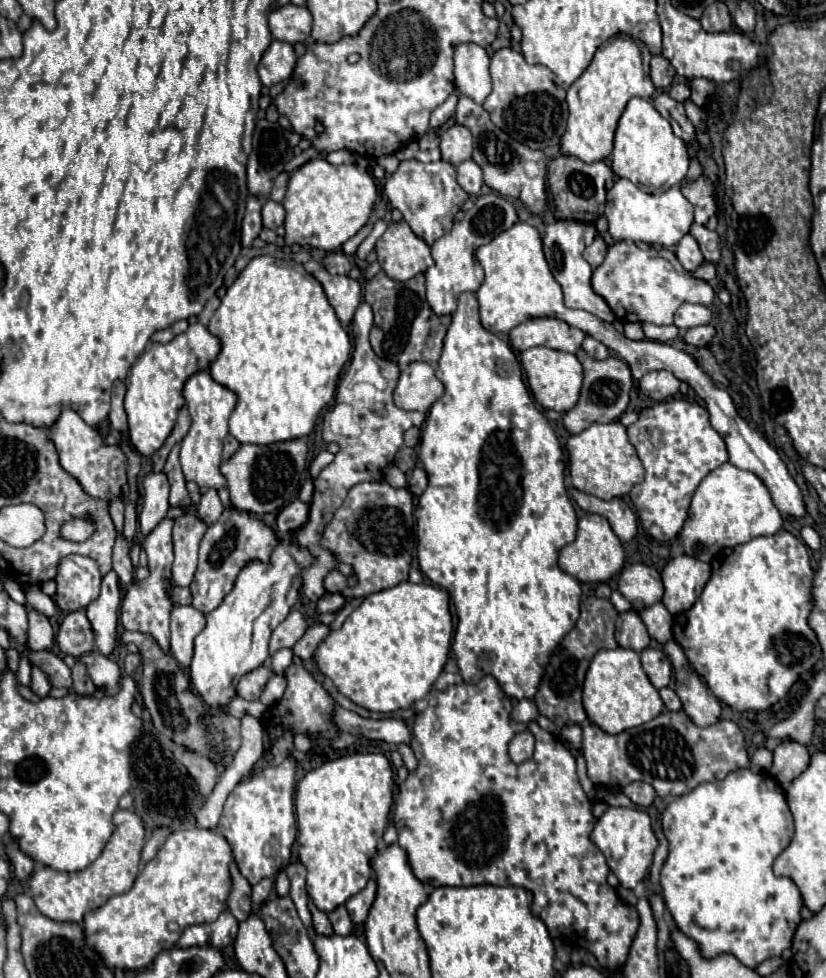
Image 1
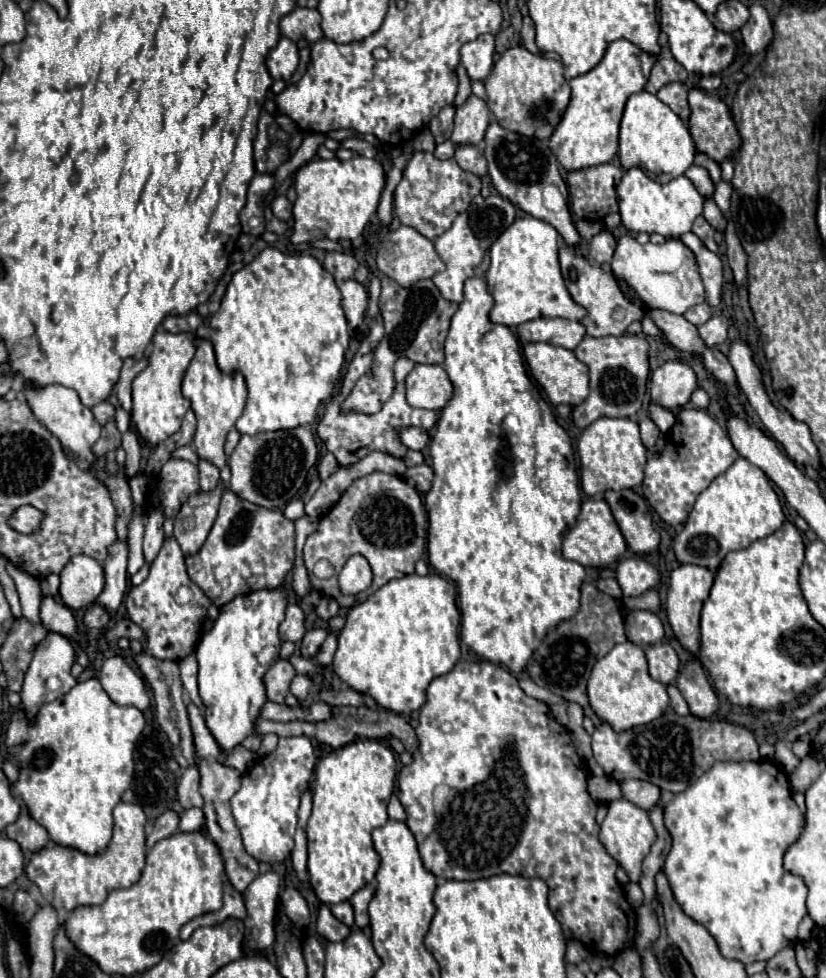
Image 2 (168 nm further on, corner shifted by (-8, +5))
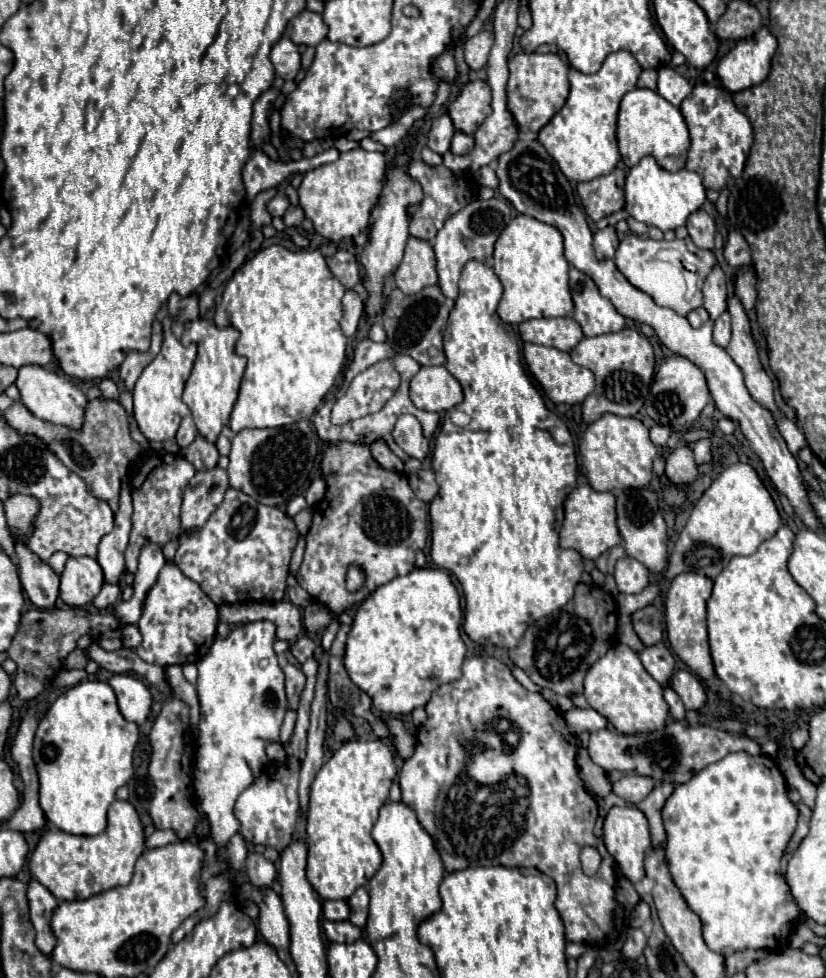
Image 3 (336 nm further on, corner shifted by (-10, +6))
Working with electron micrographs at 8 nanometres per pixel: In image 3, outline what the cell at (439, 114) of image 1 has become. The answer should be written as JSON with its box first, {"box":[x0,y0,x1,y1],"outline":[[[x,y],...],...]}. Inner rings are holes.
{"box":[427,114,455,154],"outline":[[[441,114],[433,120],[433,126],[427,134],[427,146],[437,152],[437,154],[443,154],[449,150],[451,146],[451,140],[453,140],[453,134],[455,134],[455,126],[453,126],[453,120],[449,118],[449,114]]]}

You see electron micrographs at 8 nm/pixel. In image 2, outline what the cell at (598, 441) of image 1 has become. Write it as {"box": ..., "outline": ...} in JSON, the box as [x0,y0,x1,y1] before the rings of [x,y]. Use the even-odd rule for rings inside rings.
{"box":[577,417,647,495],"outline":[[[601,417],[591,423],[579,437],[577,453],[581,459],[581,487],[587,495],[601,495],[609,489],[621,491],[643,483],[647,449],[639,437],[639,425],[633,419]]]}

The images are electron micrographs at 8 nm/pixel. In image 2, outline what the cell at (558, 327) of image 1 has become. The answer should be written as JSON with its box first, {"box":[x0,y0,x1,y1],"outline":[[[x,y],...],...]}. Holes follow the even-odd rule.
{"box":[517,317,585,349],"outline":[[[541,317],[535,321],[521,323],[517,327],[517,335],[523,343],[543,341],[543,343],[565,347],[565,349],[575,349],[585,337],[585,327],[579,321]]]}

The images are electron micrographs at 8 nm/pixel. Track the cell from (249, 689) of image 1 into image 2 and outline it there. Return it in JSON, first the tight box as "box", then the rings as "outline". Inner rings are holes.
{"box":[265,659,295,703],"outline":[[[277,659],[275,665],[271,665],[269,671],[265,673],[265,687],[269,701],[283,703],[285,697],[289,695],[289,683],[293,677],[295,677],[293,665],[285,659]]]}

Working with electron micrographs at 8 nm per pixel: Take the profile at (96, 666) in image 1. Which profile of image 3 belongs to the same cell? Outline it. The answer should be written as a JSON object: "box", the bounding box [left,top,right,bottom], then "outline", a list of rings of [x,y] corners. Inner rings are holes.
{"box":[109,674,151,724],"outline":[[[113,674],[109,684],[117,694],[121,714],[131,722],[143,724],[151,712],[151,692],[145,682],[132,674]]]}

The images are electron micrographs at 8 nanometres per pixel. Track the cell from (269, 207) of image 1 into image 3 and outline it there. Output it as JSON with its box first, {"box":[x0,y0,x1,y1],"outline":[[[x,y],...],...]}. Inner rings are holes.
{"box":[267,190,289,216],"outline":[[[279,190],[277,196],[267,204],[267,210],[269,210],[271,216],[283,216],[287,208],[289,208],[289,198],[283,190]]]}

